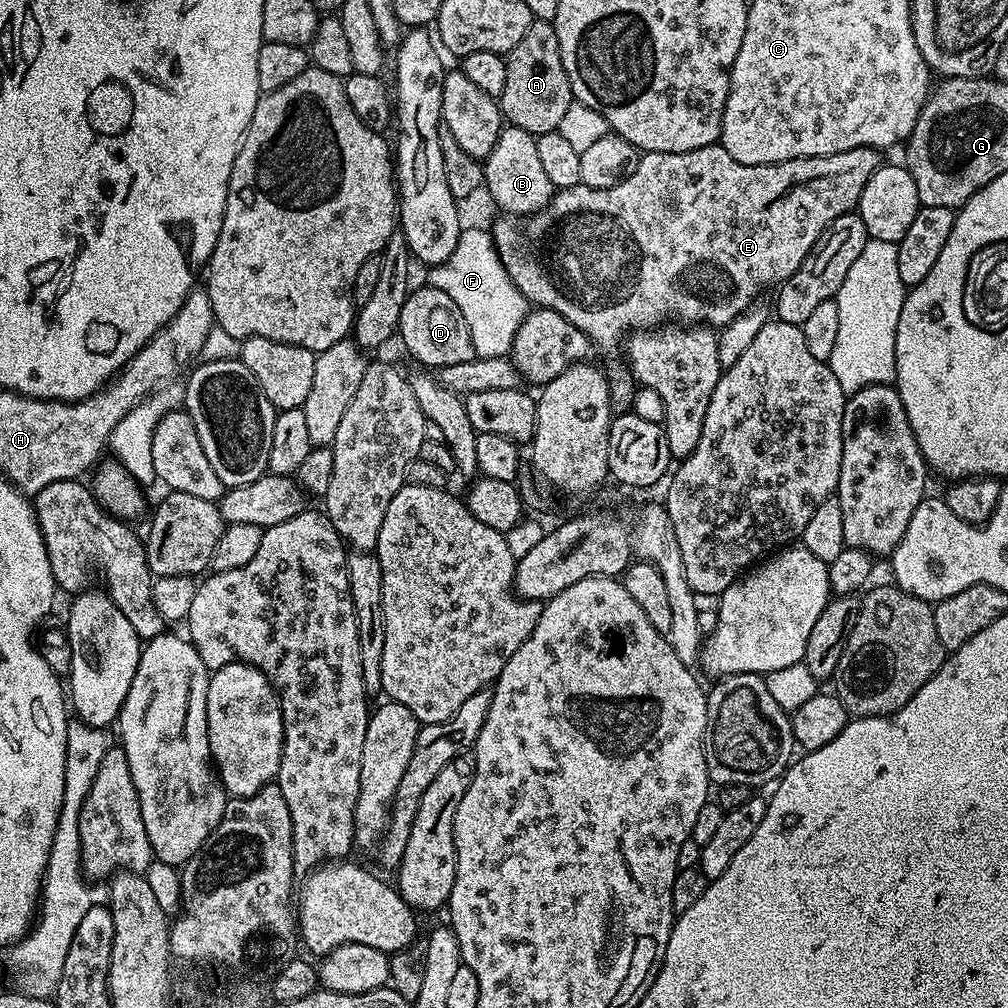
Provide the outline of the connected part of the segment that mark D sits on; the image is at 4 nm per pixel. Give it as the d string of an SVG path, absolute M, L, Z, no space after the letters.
M422 284L408 294L399 315L398 338L405 348L422 364L423 367L438 370L442 365L475 359L473 339L466 326L462 312L444 290L438 290L429 284Z

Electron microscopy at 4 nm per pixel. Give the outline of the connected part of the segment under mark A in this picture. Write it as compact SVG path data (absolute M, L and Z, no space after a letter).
M533 19L526 34L522 34L522 42L507 52L506 86L502 86L498 103L503 119L513 128L526 130L535 137L559 129L574 97L566 66L562 66L555 23Z

